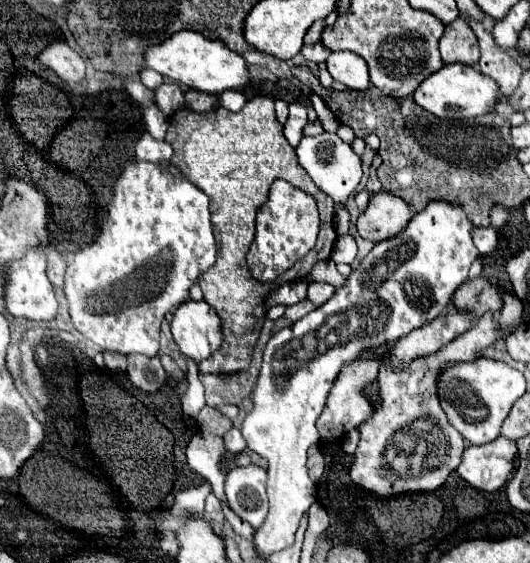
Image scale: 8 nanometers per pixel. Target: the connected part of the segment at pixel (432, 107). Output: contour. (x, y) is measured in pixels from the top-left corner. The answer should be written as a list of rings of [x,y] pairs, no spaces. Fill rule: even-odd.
[[[452,63],[444,65],[440,71],[426,77],[426,81],[422,81],[422,85],[414,91],[412,97],[428,113],[434,113],[438,117],[460,119],[460,117],[478,117],[490,113],[498,103],[498,95],[500,95],[498,85],[494,85],[490,77],[484,77],[482,73],[478,73],[468,65]]]

